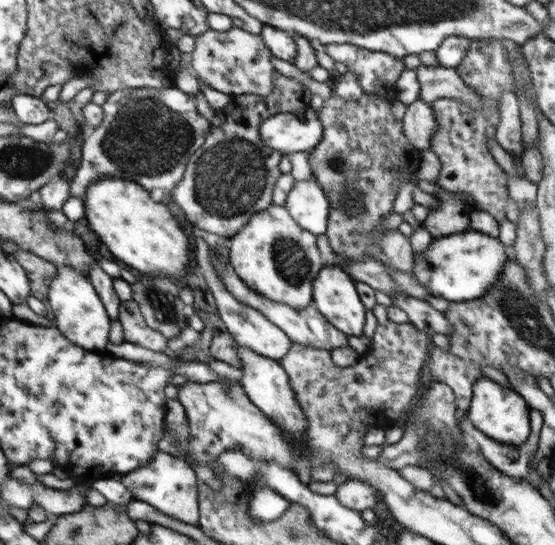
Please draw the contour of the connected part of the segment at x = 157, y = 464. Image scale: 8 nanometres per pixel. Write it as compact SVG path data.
M157 451L146 467L117 476L131 494L139 500L150 504L163 514L189 525L199 522L198 479L191 465L181 457L174 457L163 451Z

